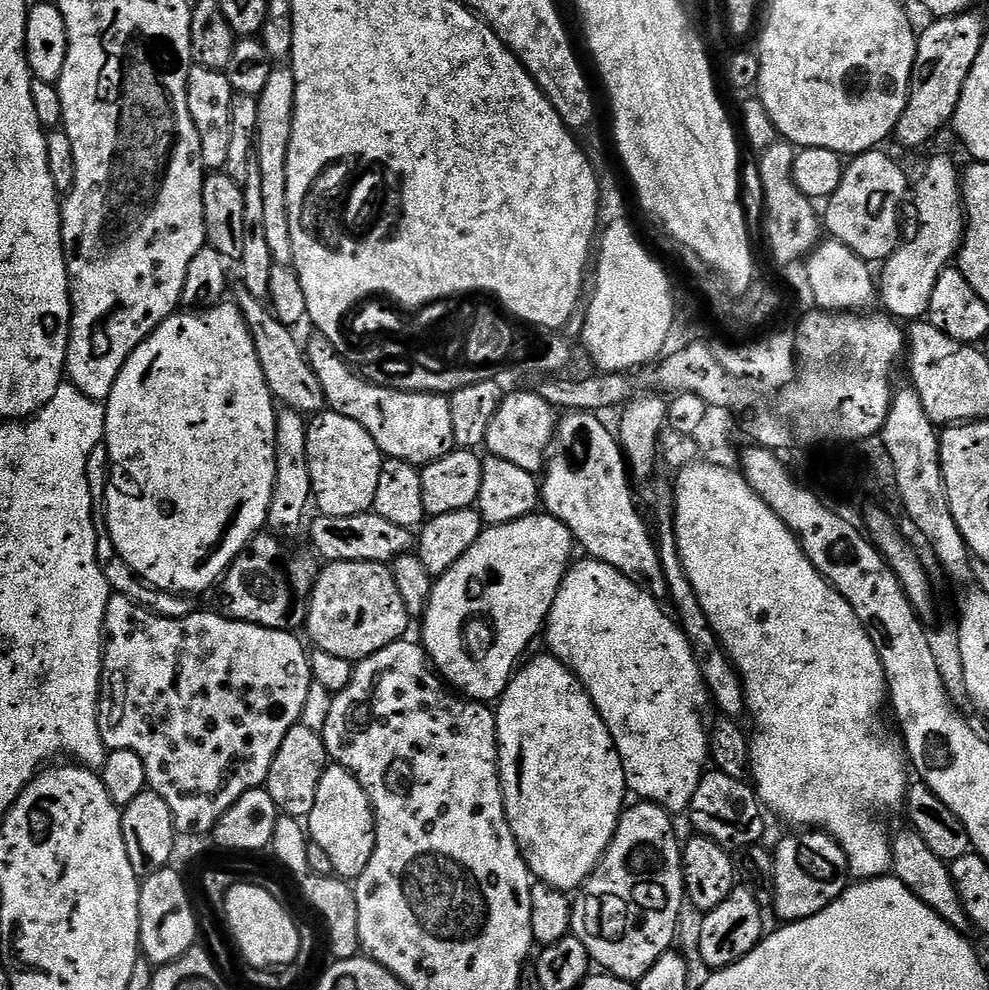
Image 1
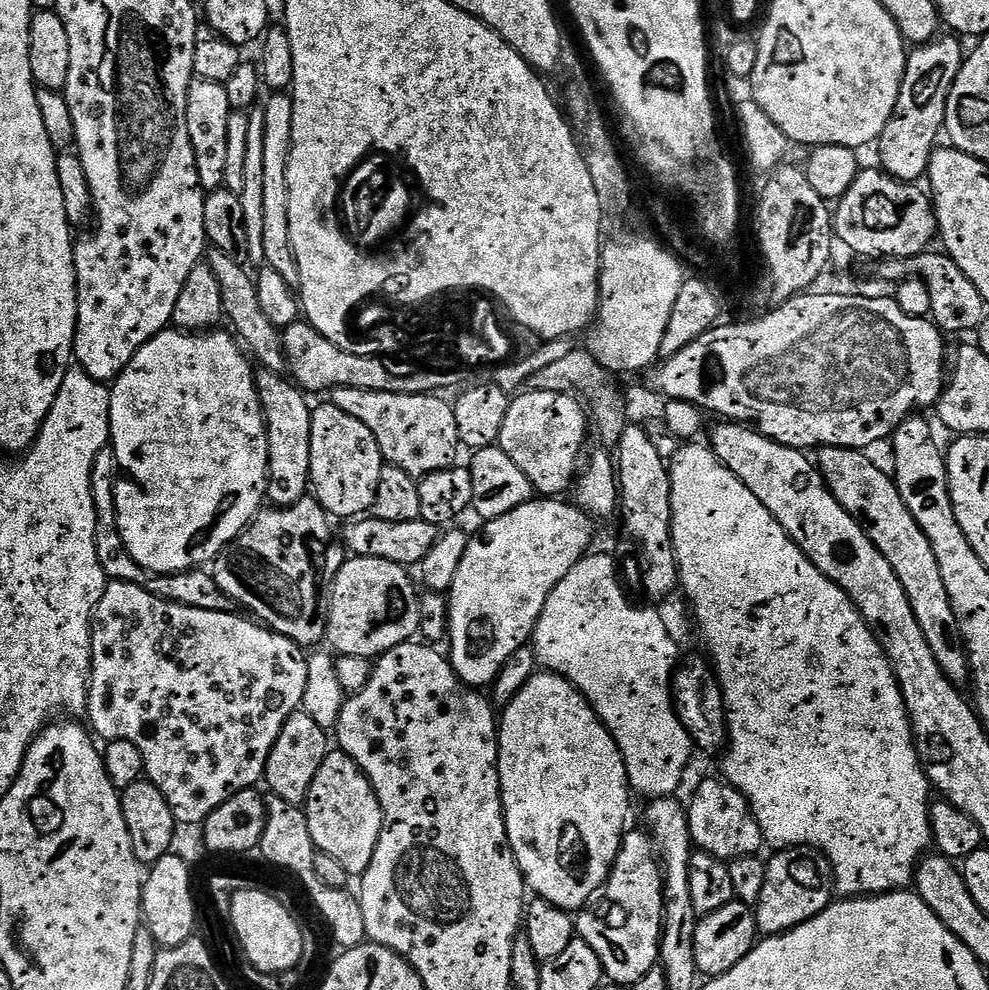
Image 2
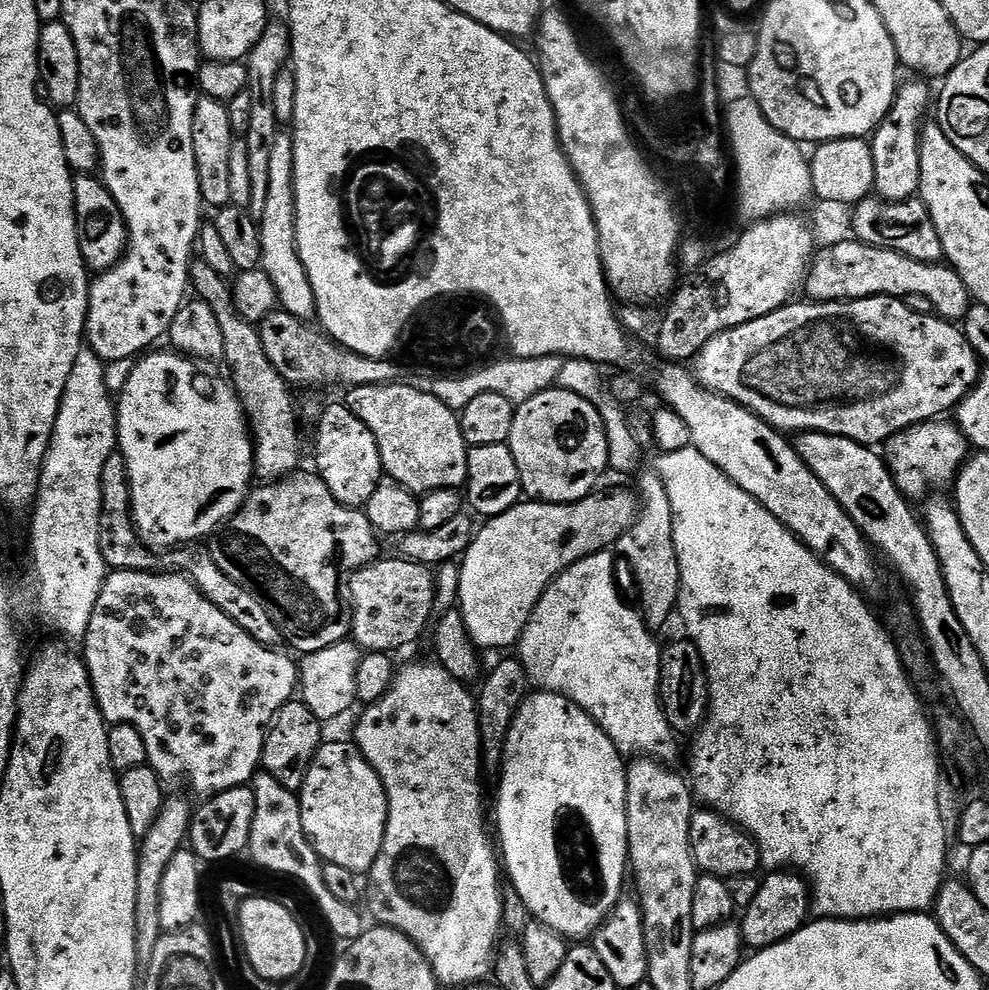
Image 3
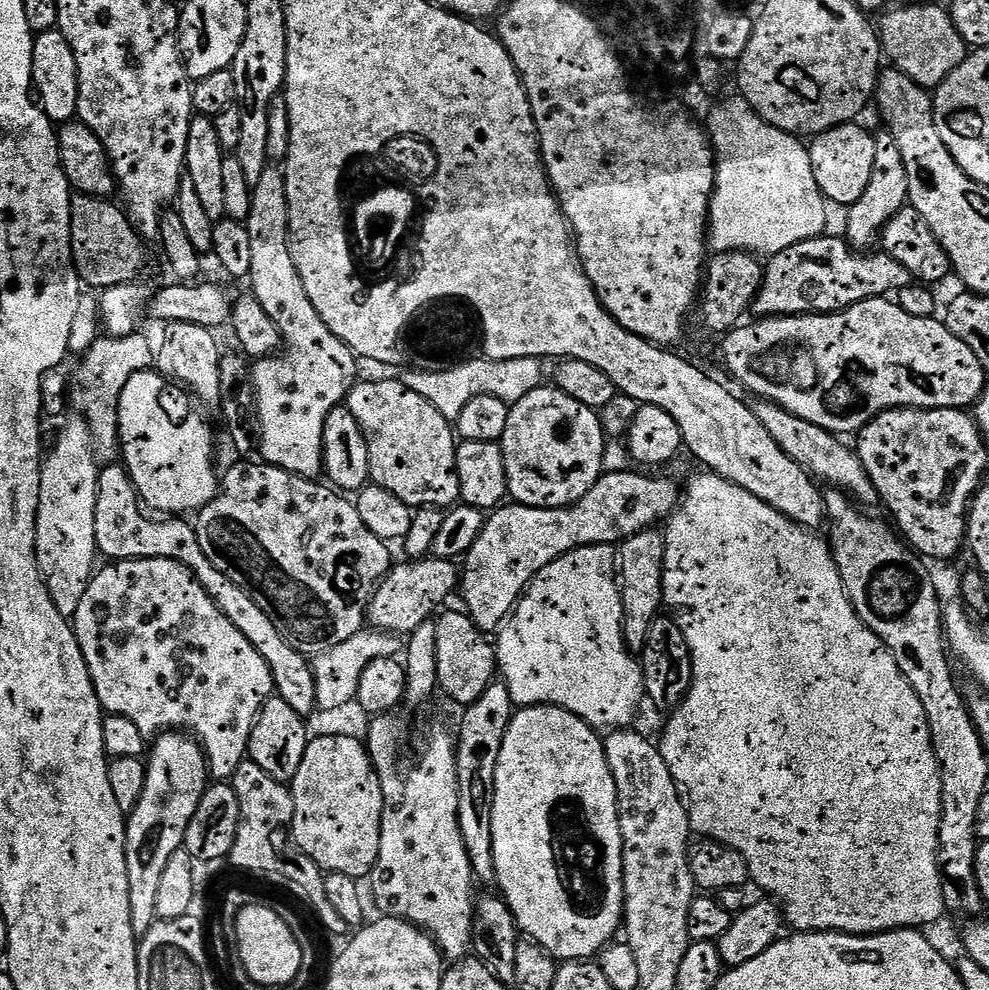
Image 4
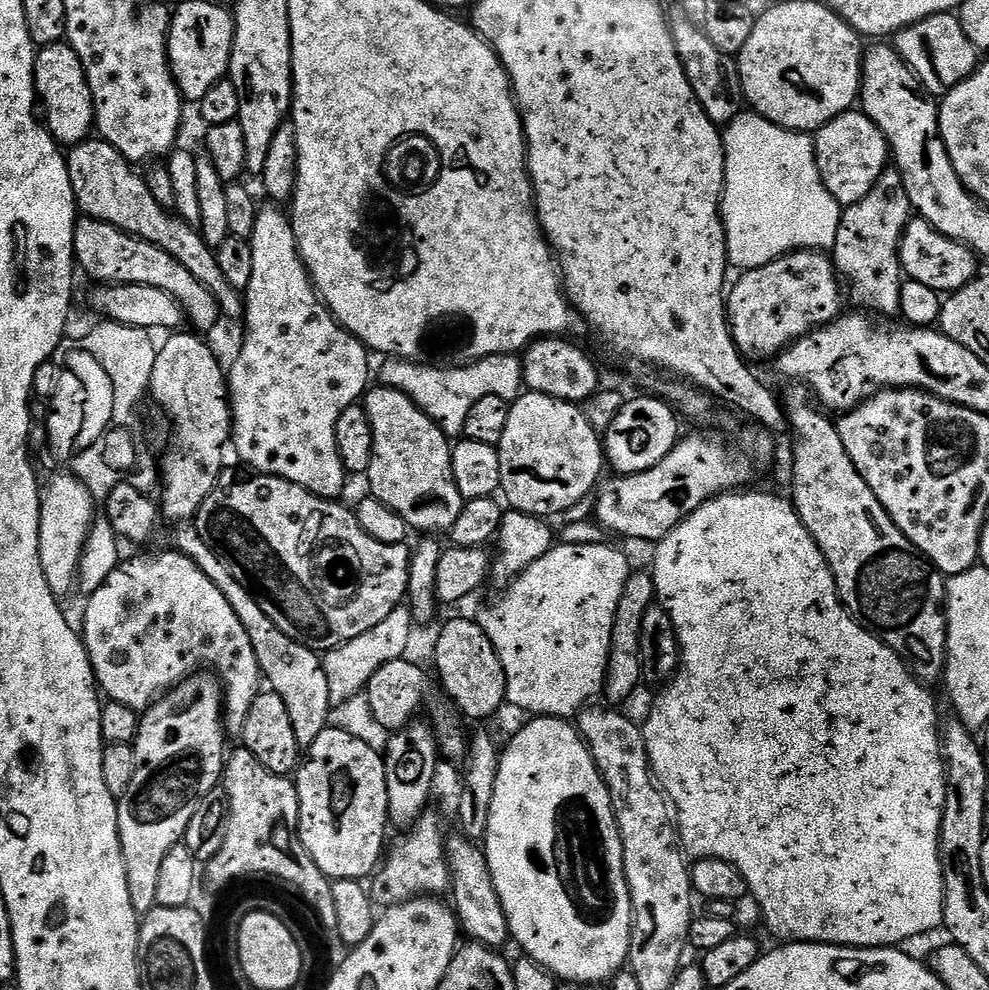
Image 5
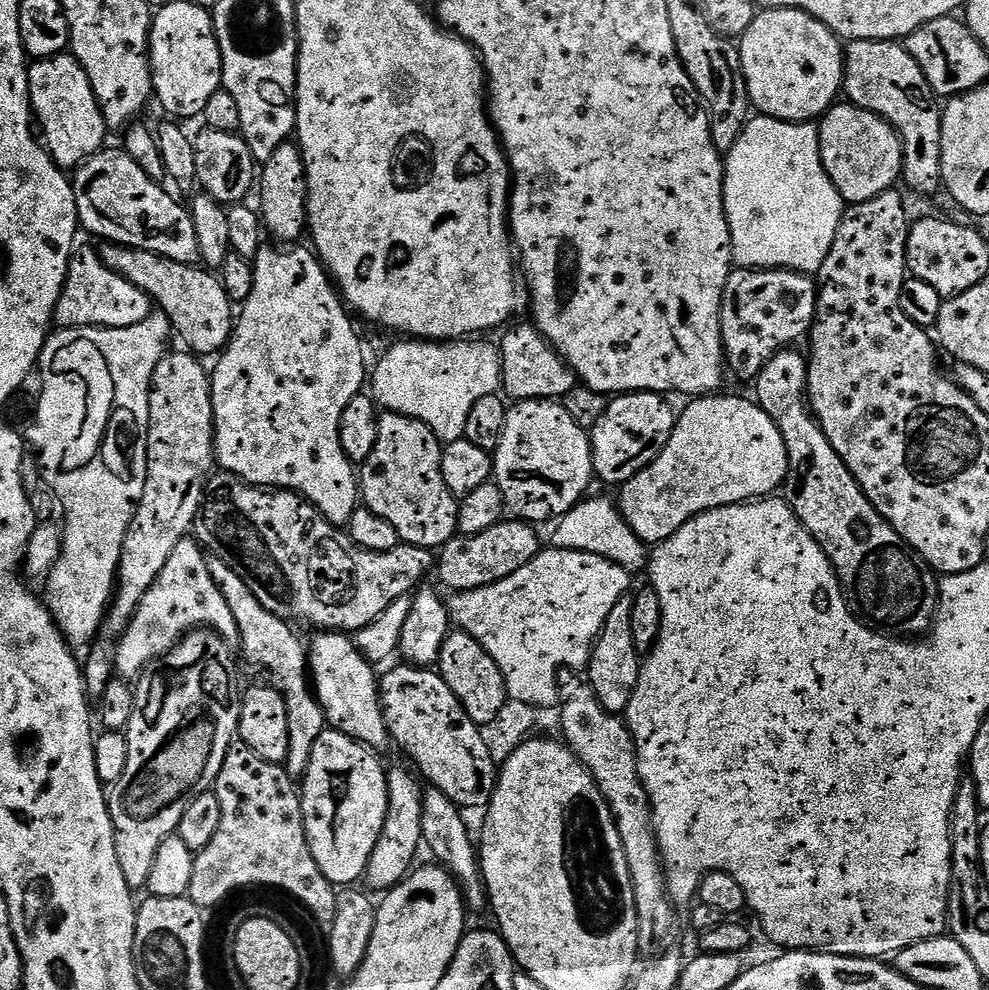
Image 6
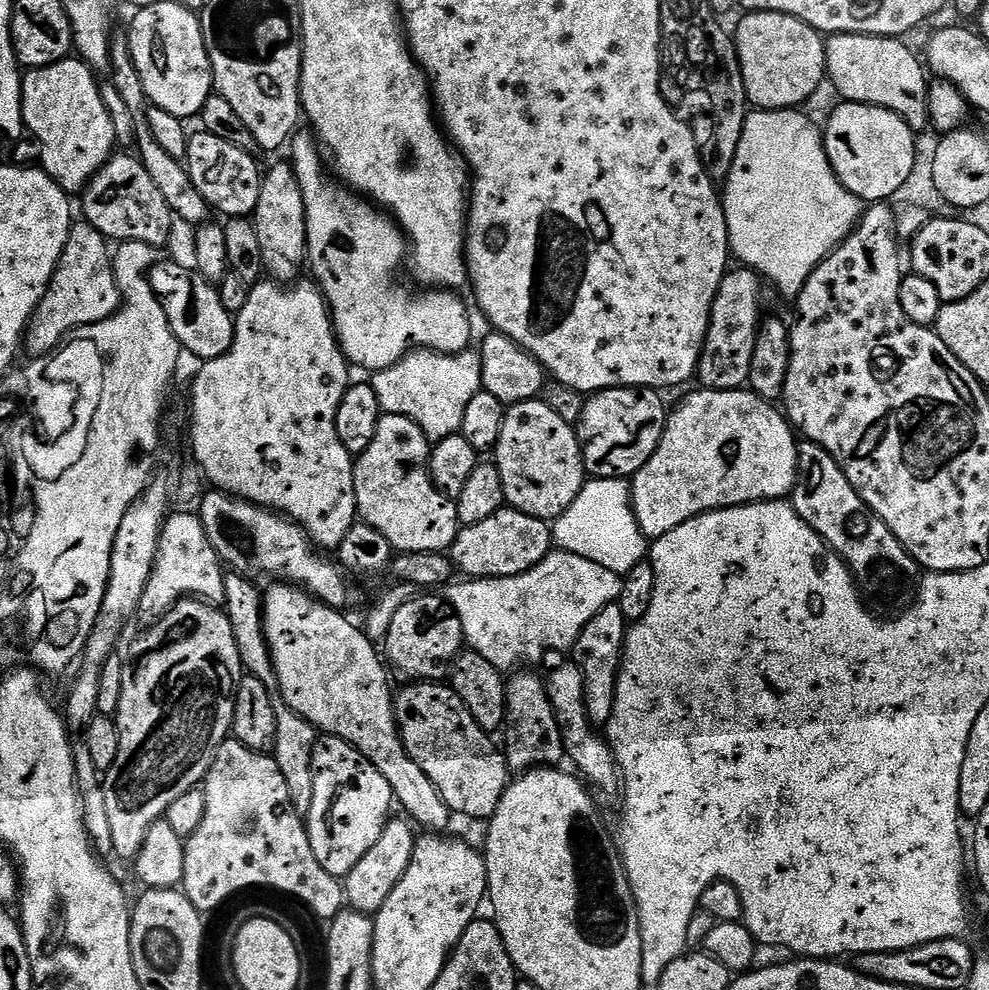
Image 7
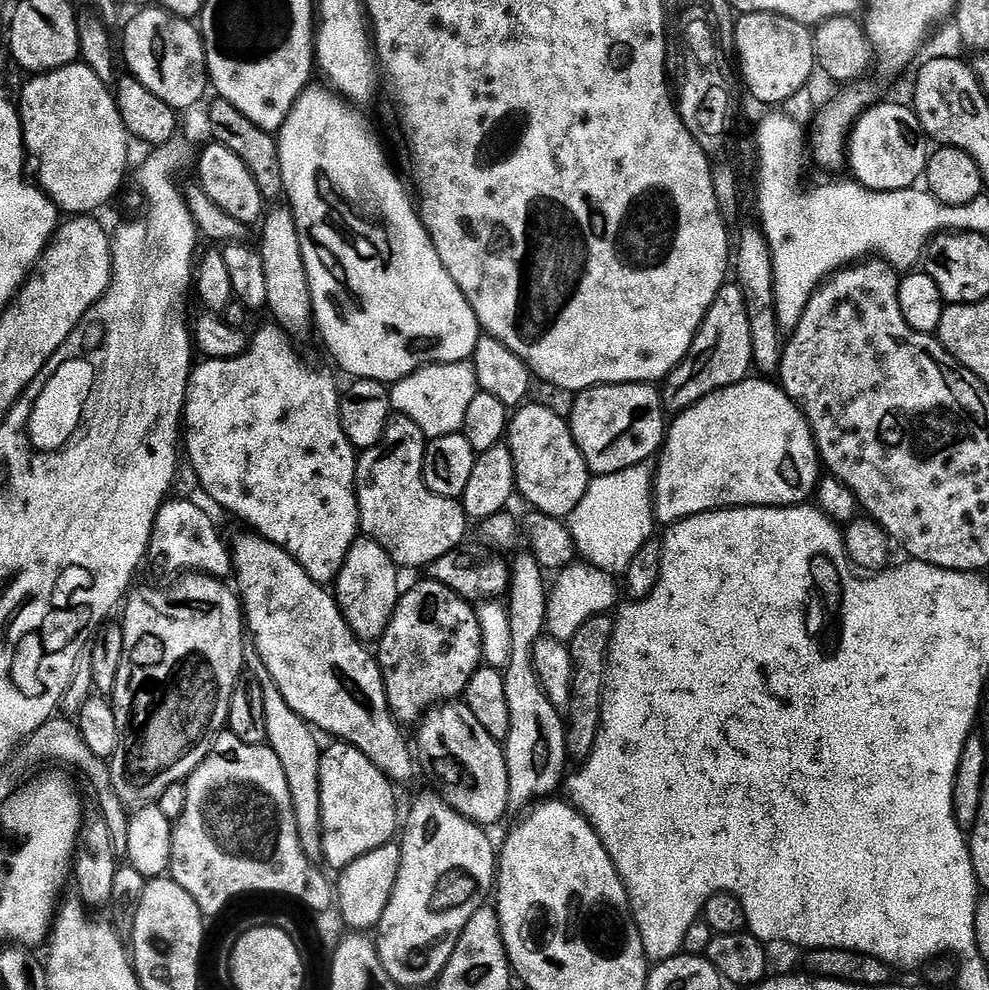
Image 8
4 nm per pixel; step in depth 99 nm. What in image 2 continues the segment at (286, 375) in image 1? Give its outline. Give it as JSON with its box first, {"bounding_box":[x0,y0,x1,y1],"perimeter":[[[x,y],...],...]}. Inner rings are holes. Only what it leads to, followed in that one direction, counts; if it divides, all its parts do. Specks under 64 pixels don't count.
{"bounding_box":[206,246,286,373],"perimeter":[[[213,246],[207,249],[206,262],[210,266],[214,278],[218,280],[218,286],[222,290],[224,315],[227,323],[232,323],[231,331],[238,337],[239,343],[247,349],[253,361],[256,359],[260,363],[261,369],[283,373],[286,365],[282,355],[282,332],[270,322],[270,318],[266,318],[266,314],[261,310],[260,304],[256,300],[256,285],[253,277],[248,277],[248,268],[234,262],[222,250]]]}

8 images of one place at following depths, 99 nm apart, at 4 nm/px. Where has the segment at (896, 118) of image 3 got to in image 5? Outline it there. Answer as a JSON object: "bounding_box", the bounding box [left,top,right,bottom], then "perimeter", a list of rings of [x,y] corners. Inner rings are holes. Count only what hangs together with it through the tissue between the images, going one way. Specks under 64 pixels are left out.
{"bounding_box":[830,166,913,318],"perimeter":[[[894,166],[885,168],[862,202],[854,202],[841,211],[838,238],[830,255],[837,273],[846,281],[847,287],[848,284],[852,287],[853,302],[861,309],[884,318],[899,313],[902,283],[900,239],[913,216],[910,194],[906,194],[902,174]]]}

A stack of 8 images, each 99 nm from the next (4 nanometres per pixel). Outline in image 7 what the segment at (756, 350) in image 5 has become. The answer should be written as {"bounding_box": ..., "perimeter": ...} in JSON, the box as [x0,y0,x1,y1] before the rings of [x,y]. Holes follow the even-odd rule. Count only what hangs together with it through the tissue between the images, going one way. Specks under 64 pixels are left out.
{"bounding_box":[696,266,762,392],"perimeter":[[[736,266],[725,272],[712,303],[708,333],[704,339],[700,365],[696,367],[701,389],[730,392],[743,389],[747,385],[750,358],[754,358],[756,332],[762,323],[760,284],[762,285],[761,277],[751,268]]]}

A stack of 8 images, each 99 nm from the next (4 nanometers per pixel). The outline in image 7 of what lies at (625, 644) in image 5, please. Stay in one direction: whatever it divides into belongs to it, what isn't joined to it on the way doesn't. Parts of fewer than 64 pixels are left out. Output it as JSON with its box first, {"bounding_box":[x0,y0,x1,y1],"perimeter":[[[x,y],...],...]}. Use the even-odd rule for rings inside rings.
{"bounding_box":[570,603,630,726],"perimeter":[[[619,603],[607,604],[578,634],[576,644],[570,650],[571,659],[582,670],[584,679],[584,705],[593,726],[607,725],[614,710],[616,683],[620,673],[620,662],[624,655],[624,639],[628,636],[630,621],[622,614]]]}

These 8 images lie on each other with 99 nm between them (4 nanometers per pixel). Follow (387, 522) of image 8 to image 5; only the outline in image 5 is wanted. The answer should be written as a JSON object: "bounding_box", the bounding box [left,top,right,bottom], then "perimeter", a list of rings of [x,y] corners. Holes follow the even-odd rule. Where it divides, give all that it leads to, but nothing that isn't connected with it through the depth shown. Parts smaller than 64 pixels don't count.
{"bounding_box":[362,386,466,534],"perimeter":[[[383,386],[374,388],[362,400],[372,431],[367,491],[378,502],[390,506],[394,514],[402,514],[409,529],[424,532],[420,534],[447,533],[466,503],[451,468],[450,438],[406,394]]]}

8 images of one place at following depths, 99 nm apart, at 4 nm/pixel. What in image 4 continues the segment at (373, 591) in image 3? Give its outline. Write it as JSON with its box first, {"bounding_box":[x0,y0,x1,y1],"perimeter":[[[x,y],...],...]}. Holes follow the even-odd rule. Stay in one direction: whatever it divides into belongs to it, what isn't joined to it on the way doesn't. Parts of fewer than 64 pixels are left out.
{"bounding_box":[366,558,458,634],"perimeter":[[[425,558],[423,560],[413,560],[411,562],[397,563],[392,571],[384,577],[377,588],[372,599],[368,601],[368,610],[366,620],[373,629],[395,633],[410,634],[418,626],[422,626],[422,622],[433,619],[435,610],[439,604],[444,604],[448,600],[448,595],[458,588],[458,568],[451,559]]]}

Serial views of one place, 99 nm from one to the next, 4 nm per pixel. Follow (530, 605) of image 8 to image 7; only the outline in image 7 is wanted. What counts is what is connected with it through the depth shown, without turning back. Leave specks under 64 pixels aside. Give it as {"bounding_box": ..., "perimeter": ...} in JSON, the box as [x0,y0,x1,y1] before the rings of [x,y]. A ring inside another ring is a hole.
{"bounding_box":[502,671,565,774],"perimeter":[[[517,671],[507,677],[507,719],[503,729],[502,751],[513,773],[523,774],[529,768],[559,765],[565,759],[562,734],[550,706],[545,681],[532,672]]]}

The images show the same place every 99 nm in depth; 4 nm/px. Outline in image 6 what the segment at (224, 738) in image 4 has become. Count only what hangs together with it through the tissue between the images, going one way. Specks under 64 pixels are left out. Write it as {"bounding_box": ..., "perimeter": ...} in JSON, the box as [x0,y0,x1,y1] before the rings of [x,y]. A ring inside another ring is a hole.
{"bounding_box":[115,538,239,682],"perimeter":[[[185,538],[182,542],[178,542],[178,546],[174,546],[174,554],[170,554],[166,566],[162,566],[162,574],[158,574],[154,586],[146,590],[146,598],[142,598],[130,626],[120,635],[115,647],[115,675],[129,682],[143,677],[149,666],[155,665],[157,661],[167,656],[168,651],[194,628],[211,628],[228,644],[239,645],[238,622],[234,622],[234,614],[230,614],[230,606],[226,606],[226,598],[222,598],[222,590],[210,574],[205,549],[195,539]]]}

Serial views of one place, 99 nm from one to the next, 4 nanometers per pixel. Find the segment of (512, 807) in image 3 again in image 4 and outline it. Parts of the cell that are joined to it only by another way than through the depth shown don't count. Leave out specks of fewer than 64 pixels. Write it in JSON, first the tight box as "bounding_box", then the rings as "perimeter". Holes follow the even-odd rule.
{"bounding_box":[492,704,624,961],"perimeter":[[[539,704],[533,708],[520,708],[513,715],[502,742],[494,773],[494,794],[492,808],[493,858],[494,870],[497,871],[496,884],[499,895],[506,901],[512,912],[515,925],[527,939],[544,947],[557,961],[587,960],[599,957],[600,953],[613,943],[615,932],[619,933],[624,919],[624,843],[616,805],[616,787],[614,774],[606,762],[604,742],[601,733],[592,728],[582,718],[570,714],[570,710],[555,708],[553,704]]]}

